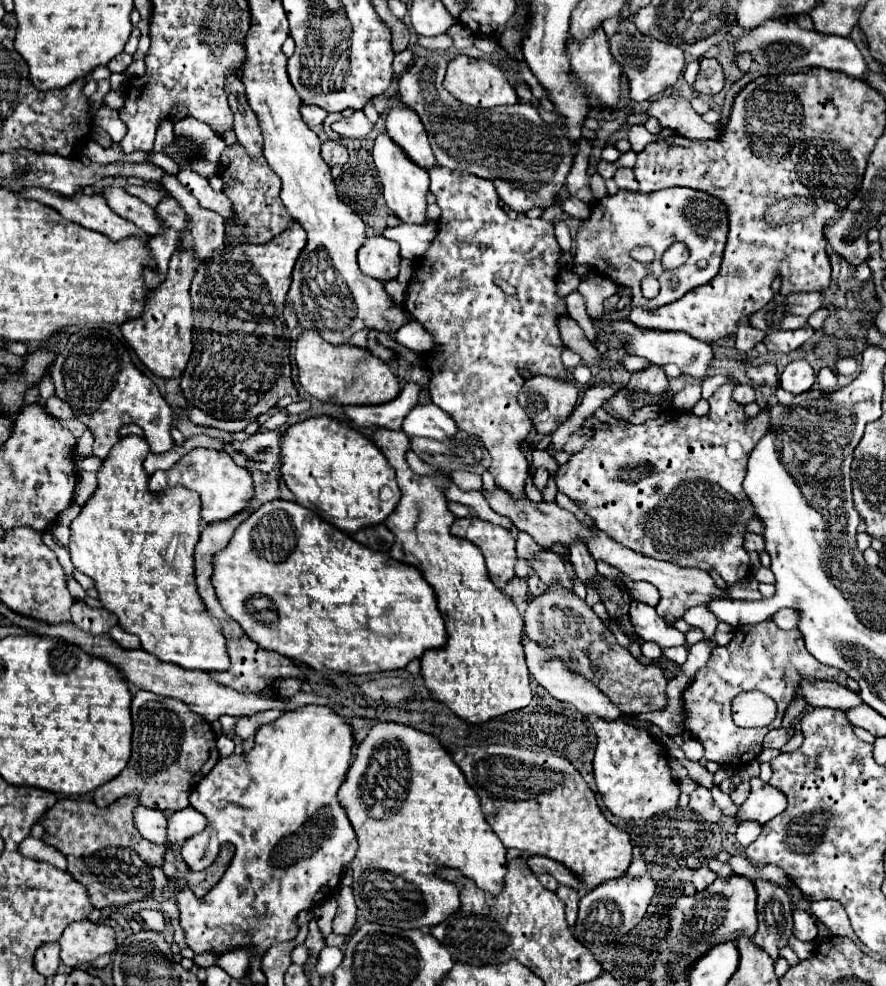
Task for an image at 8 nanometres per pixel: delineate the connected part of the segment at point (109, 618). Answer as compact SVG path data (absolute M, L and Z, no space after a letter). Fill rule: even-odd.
M81 601L71 605L71 619L91 635L109 633L117 625L117 617L105 608L93 608Z

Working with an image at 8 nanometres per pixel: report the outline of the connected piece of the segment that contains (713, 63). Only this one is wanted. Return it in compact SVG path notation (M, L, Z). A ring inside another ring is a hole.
M701 59L701 71L697 75L697 81L693 89L697 93L709 93L715 95L725 87L725 75L721 69L721 63L717 59Z

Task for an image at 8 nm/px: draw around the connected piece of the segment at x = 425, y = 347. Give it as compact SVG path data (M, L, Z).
M409 317L405 324L395 331L395 341L417 353L425 353L435 347L435 341L431 339L431 335L413 317Z

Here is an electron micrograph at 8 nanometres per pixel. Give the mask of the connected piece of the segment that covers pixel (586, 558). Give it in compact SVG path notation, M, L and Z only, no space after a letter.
M571 549L571 561L575 565L577 577L585 583L589 577L593 577L593 573L597 571L595 559L589 551L581 551L581 549Z

